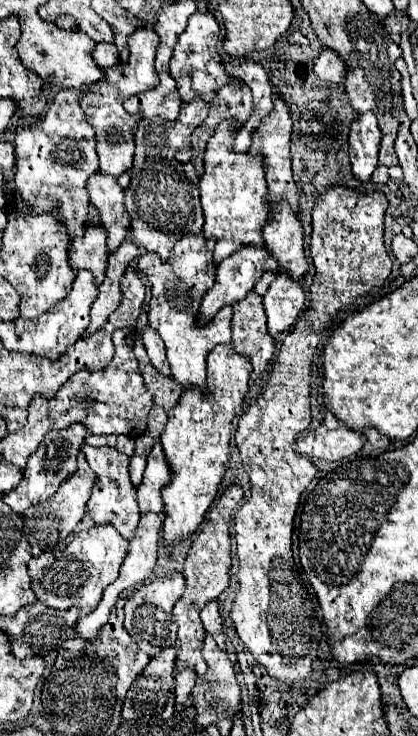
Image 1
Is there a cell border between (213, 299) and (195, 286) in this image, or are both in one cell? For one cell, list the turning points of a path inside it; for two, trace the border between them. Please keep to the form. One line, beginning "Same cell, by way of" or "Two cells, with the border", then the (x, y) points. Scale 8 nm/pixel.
Two cells, with the border (216, 266), (214, 285), (203, 295), (198, 310), (196, 320), (198, 326), (210, 323), (223, 307), (232, 306)

